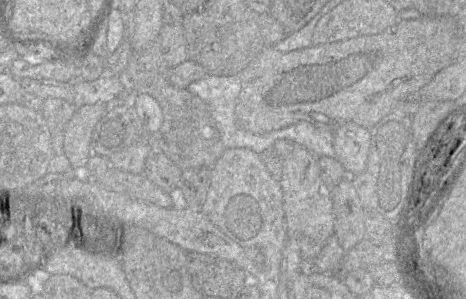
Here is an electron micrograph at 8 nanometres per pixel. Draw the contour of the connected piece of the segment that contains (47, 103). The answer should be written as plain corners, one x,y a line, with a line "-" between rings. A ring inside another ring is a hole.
48,98
43,101
42,116
51,135
51,147
54,155
62,155
65,127
75,113
77,107
60,98

